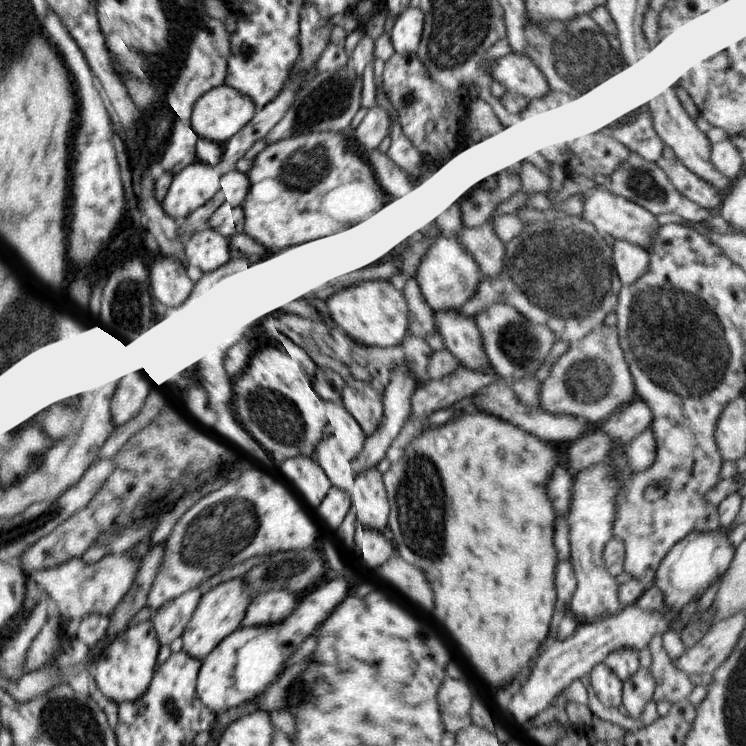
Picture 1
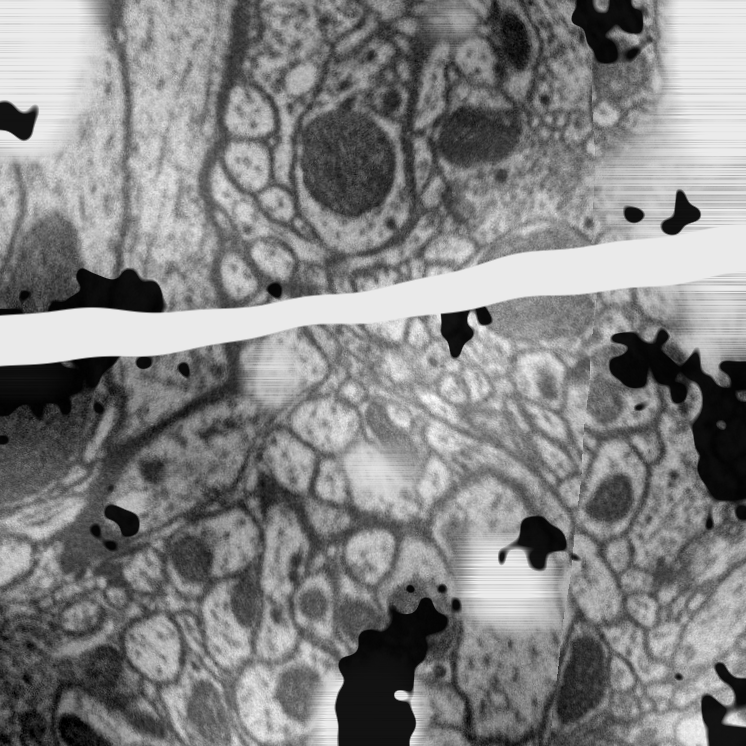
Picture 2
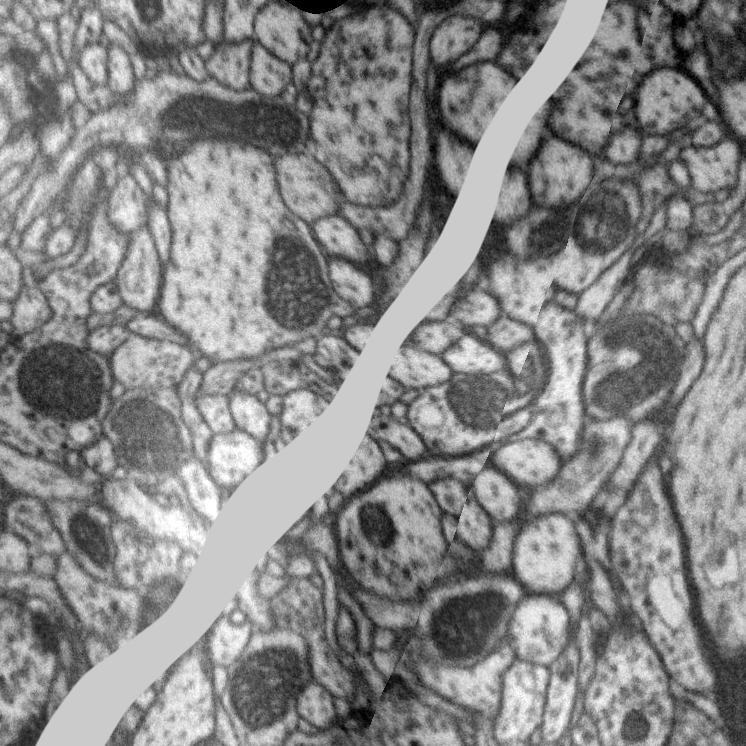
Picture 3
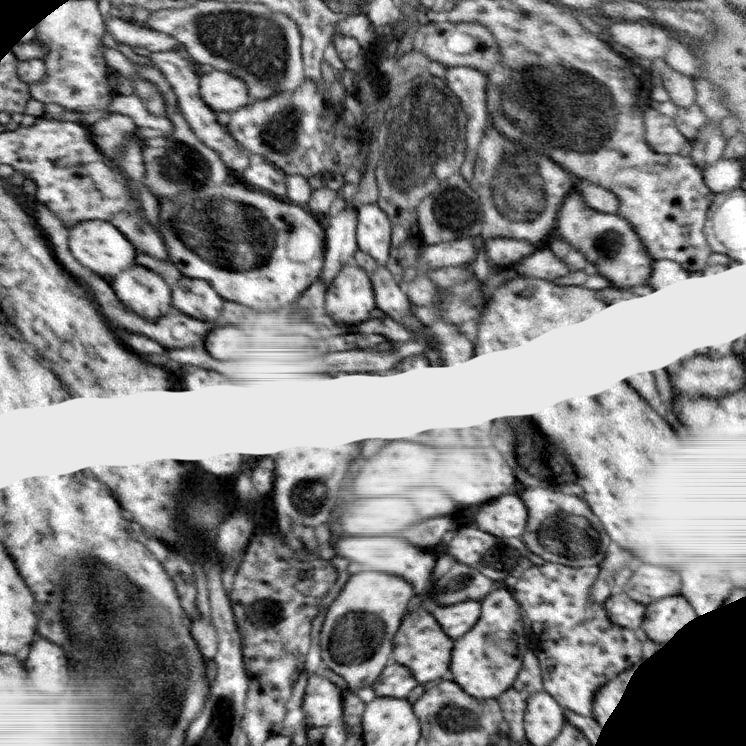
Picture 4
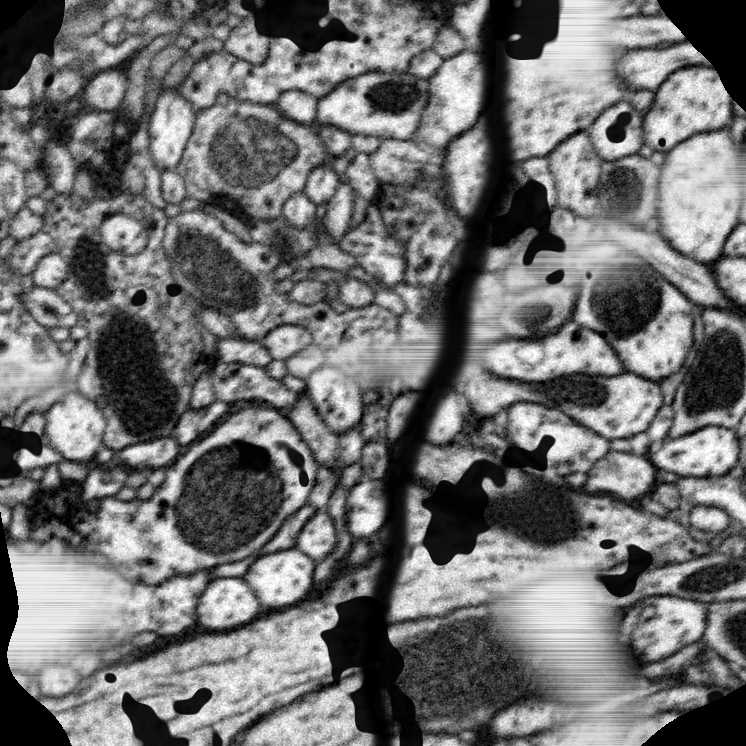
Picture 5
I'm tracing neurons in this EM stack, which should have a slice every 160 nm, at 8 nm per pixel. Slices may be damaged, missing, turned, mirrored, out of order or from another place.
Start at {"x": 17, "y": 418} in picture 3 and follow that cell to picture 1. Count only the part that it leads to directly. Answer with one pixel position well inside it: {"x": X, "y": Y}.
{"x": 689, "y": 333}

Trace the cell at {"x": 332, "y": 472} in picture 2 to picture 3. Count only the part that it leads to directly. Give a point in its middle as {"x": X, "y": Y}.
{"x": 432, "y": 337}

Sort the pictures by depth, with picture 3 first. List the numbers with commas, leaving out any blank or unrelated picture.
3, 1, 4, 2, 5

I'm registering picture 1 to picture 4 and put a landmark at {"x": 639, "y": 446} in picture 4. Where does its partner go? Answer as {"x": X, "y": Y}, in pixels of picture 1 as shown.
{"x": 526, "y": 596}

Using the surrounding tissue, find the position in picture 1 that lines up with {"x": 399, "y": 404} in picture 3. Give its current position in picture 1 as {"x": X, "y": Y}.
{"x": 330, "y": 380}

